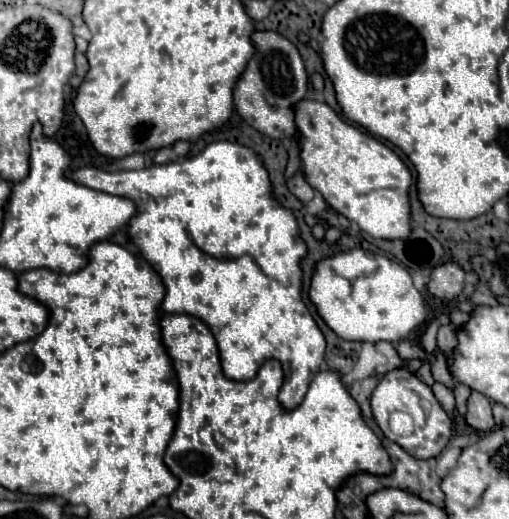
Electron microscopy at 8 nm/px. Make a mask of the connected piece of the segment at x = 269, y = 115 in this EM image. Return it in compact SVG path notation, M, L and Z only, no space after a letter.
M254 30L250 40L254 44L254 56L234 86L234 106L252 128L268 134L270 138L292 138L296 126L290 106L304 98L308 90L308 76L298 48L288 38L272 30Z

